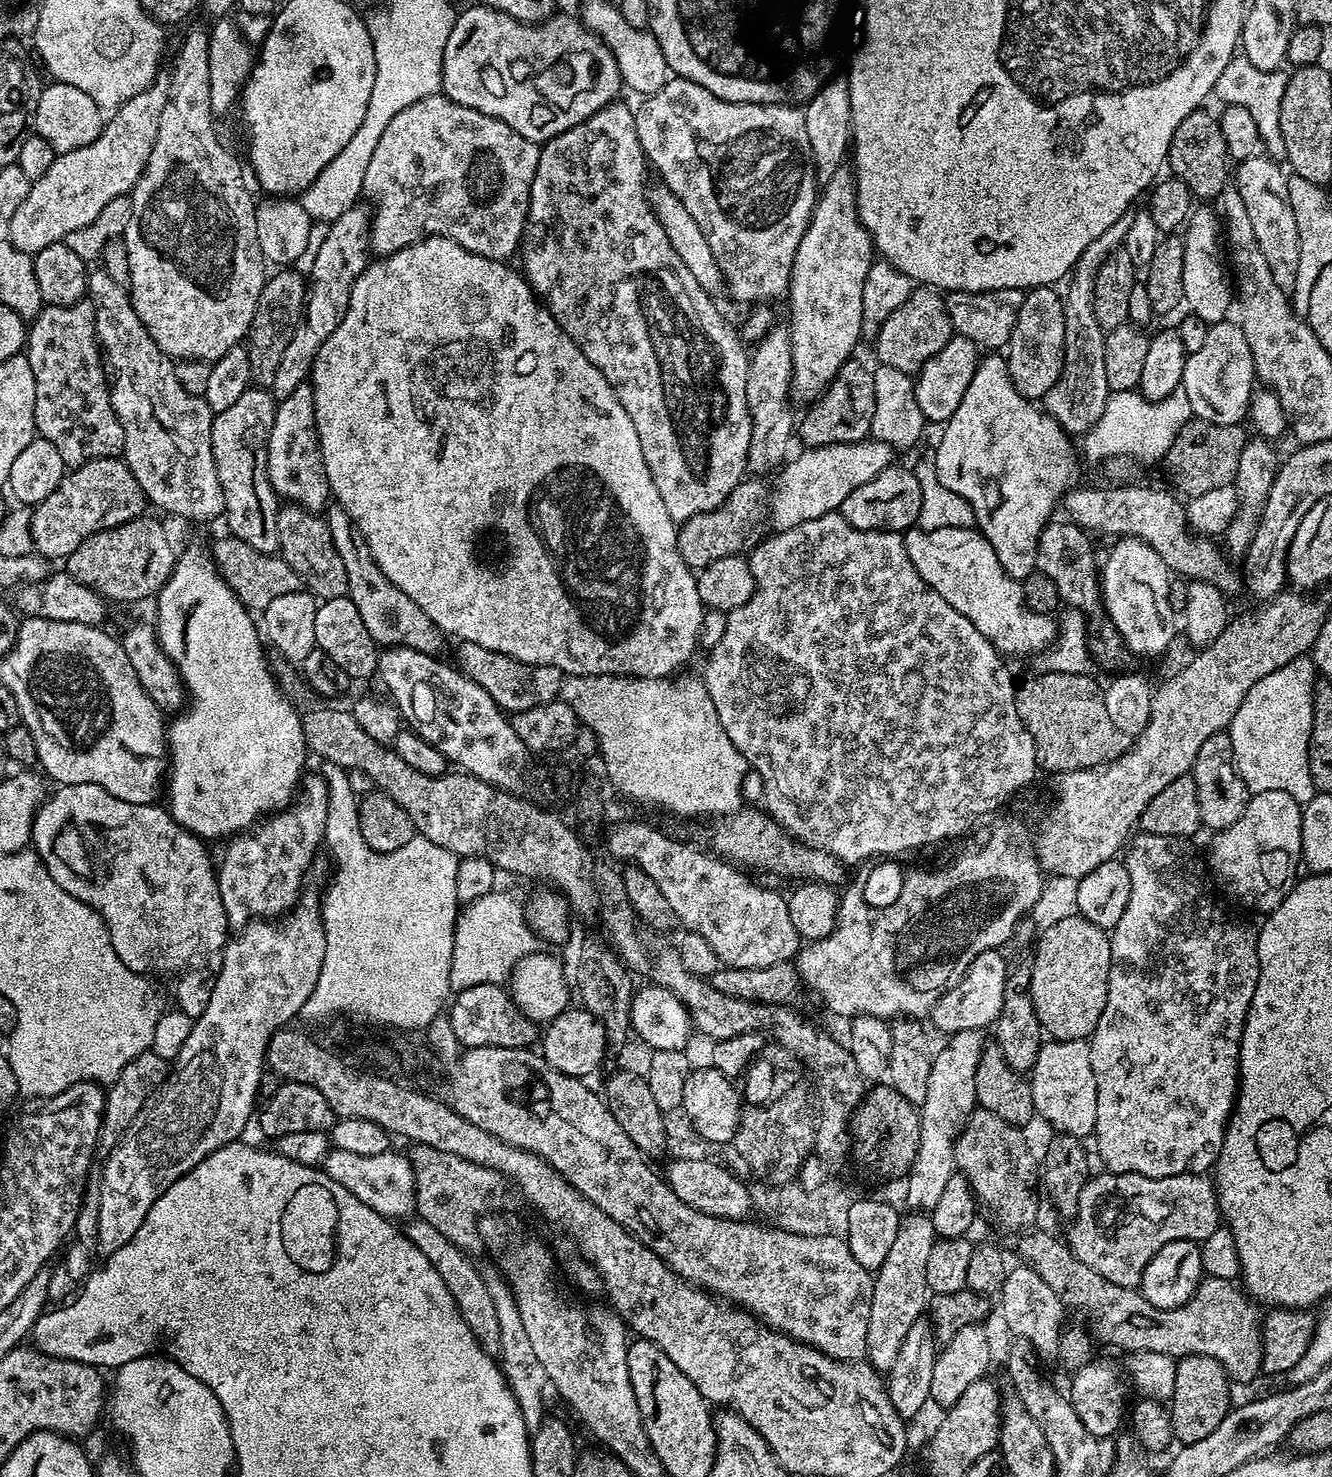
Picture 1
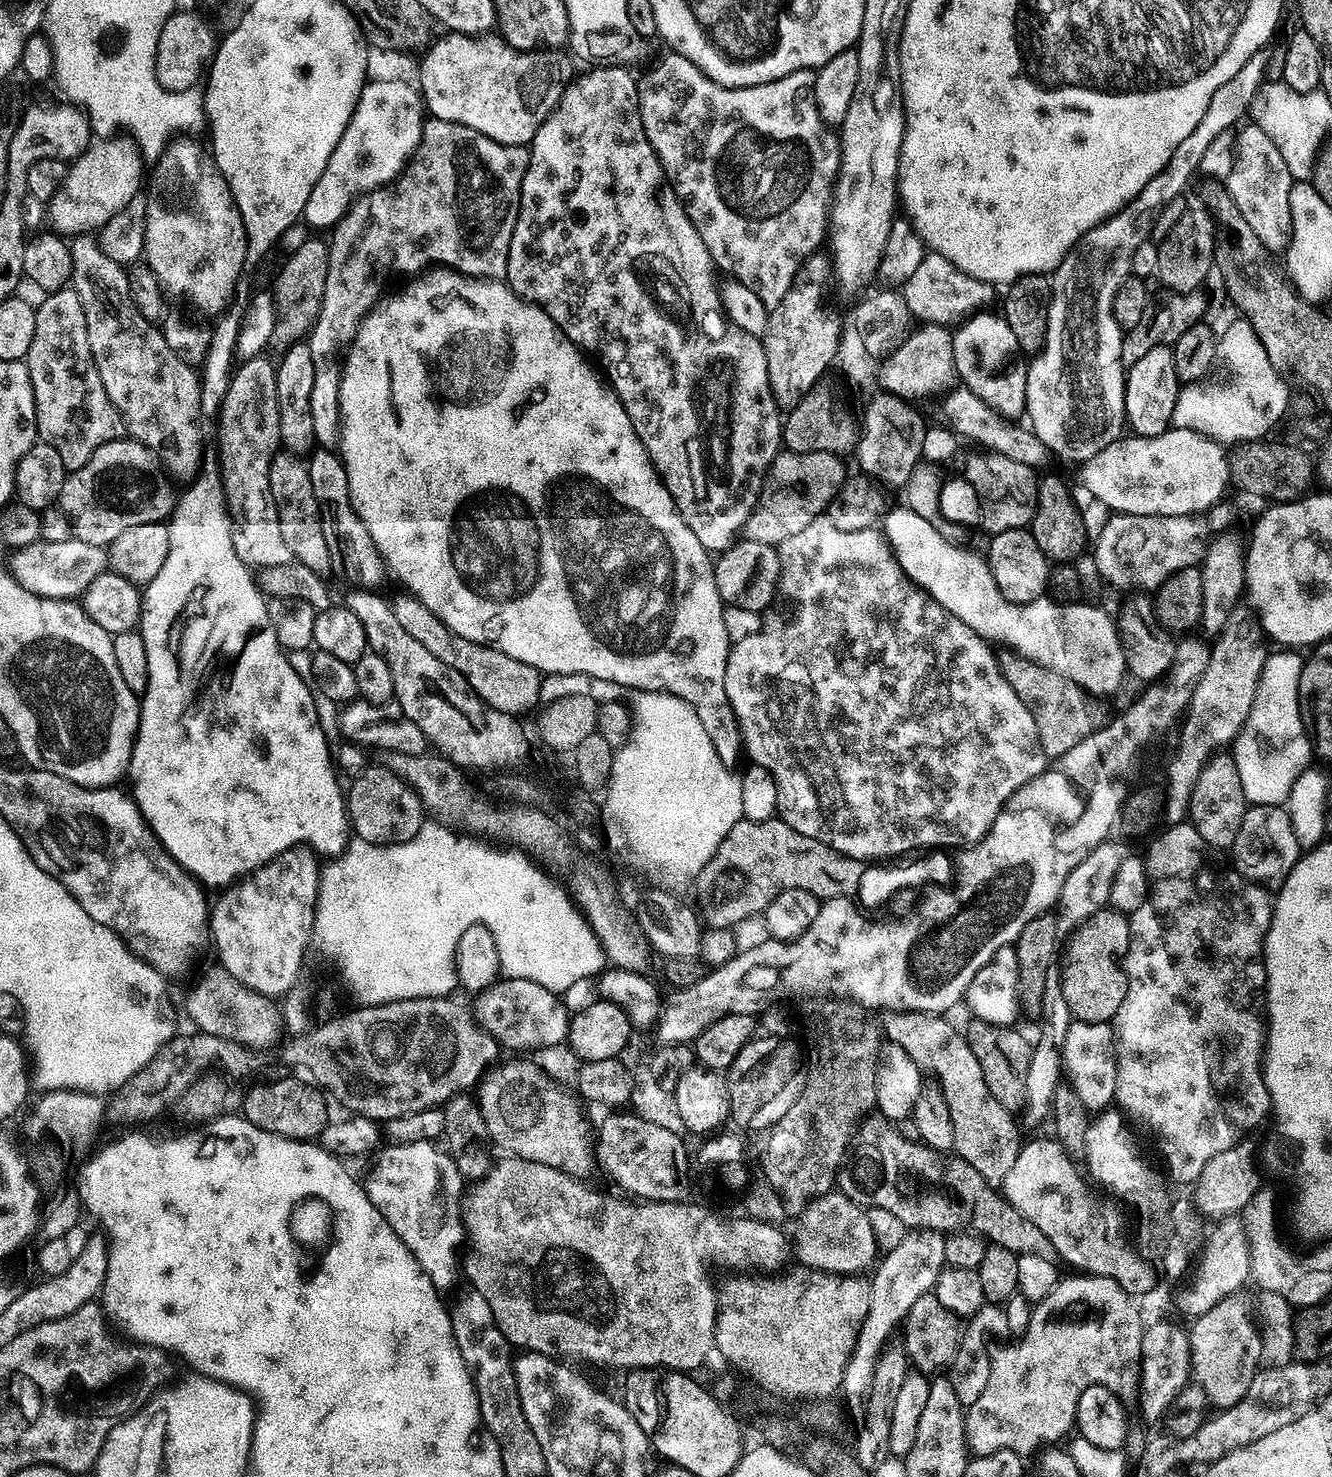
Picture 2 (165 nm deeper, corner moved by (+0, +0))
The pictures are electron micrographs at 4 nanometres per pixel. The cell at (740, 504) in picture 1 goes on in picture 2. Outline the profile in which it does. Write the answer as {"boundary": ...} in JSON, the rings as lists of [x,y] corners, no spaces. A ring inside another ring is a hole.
{"boundary":[[[781,450],[764,475],[756,508],[742,529],[743,535],[754,542],[778,546],[794,534],[810,526],[827,509],[828,504],[842,490],[850,472],[844,469],[843,459],[834,453],[792,453]]]}

